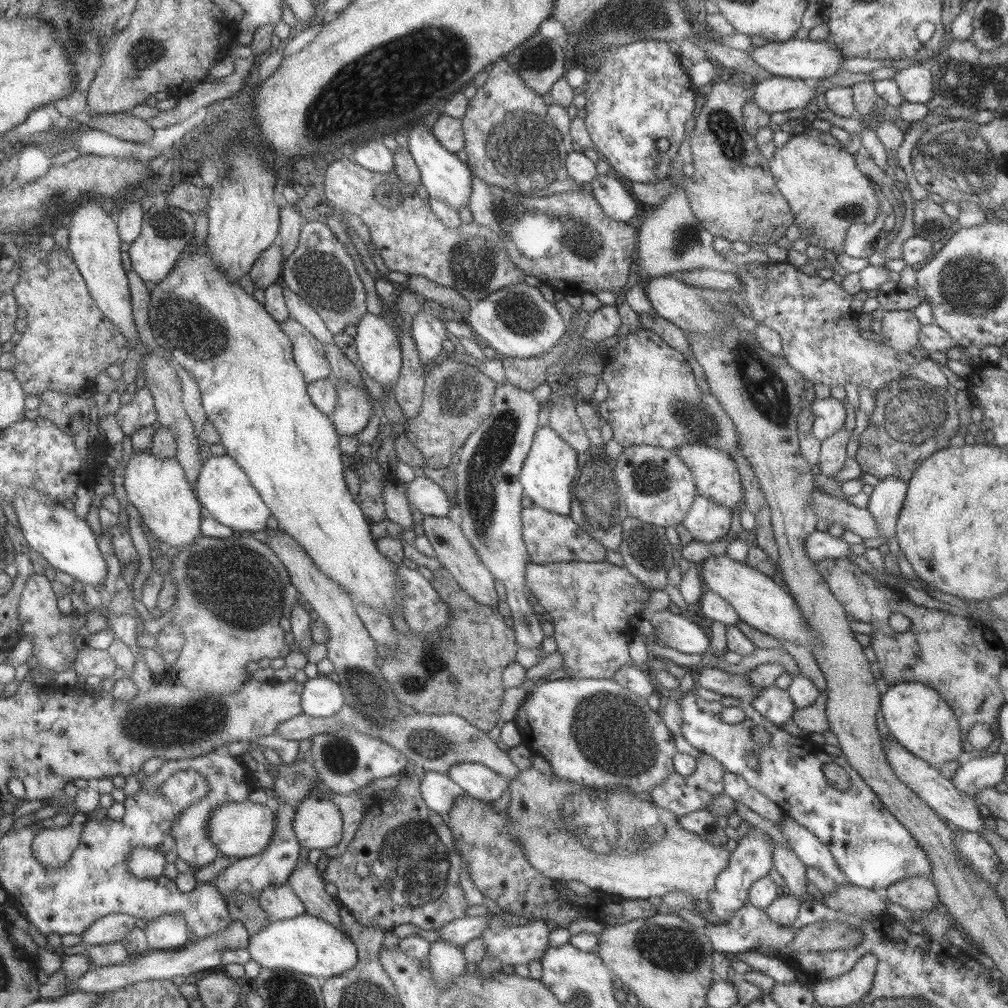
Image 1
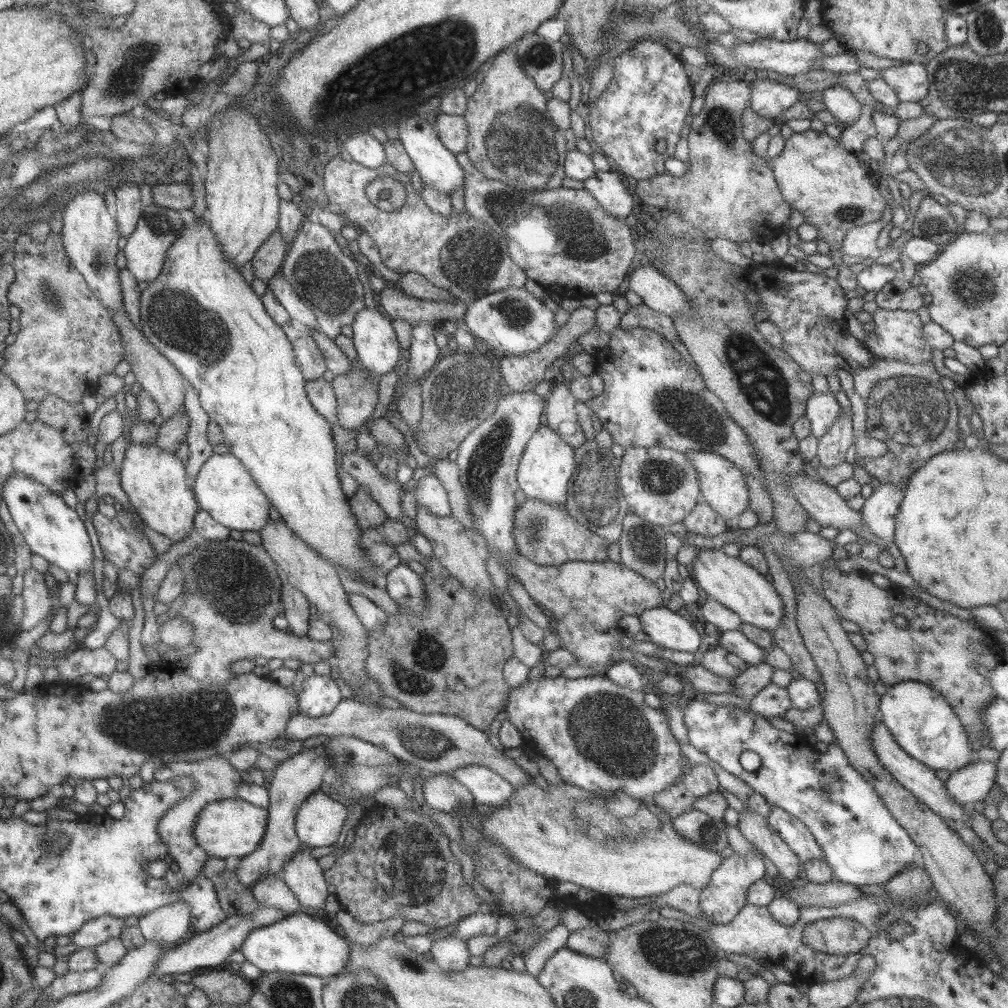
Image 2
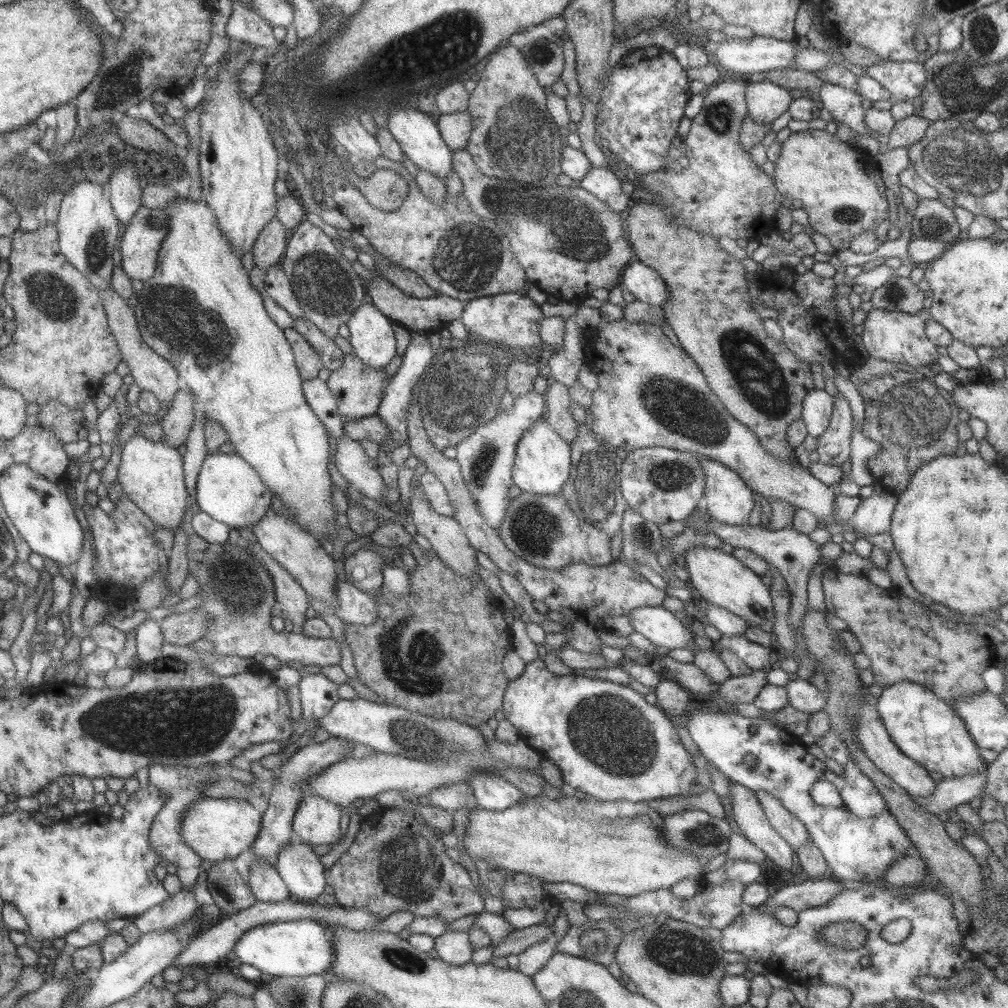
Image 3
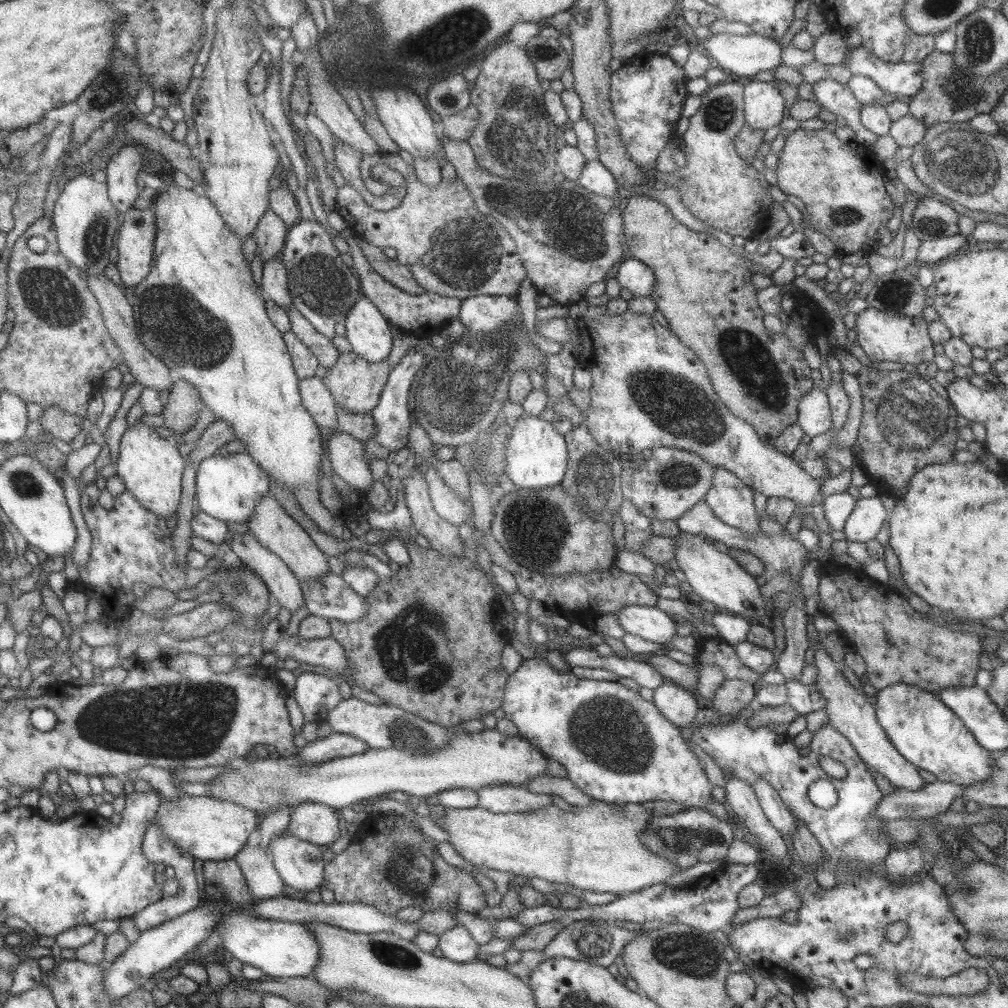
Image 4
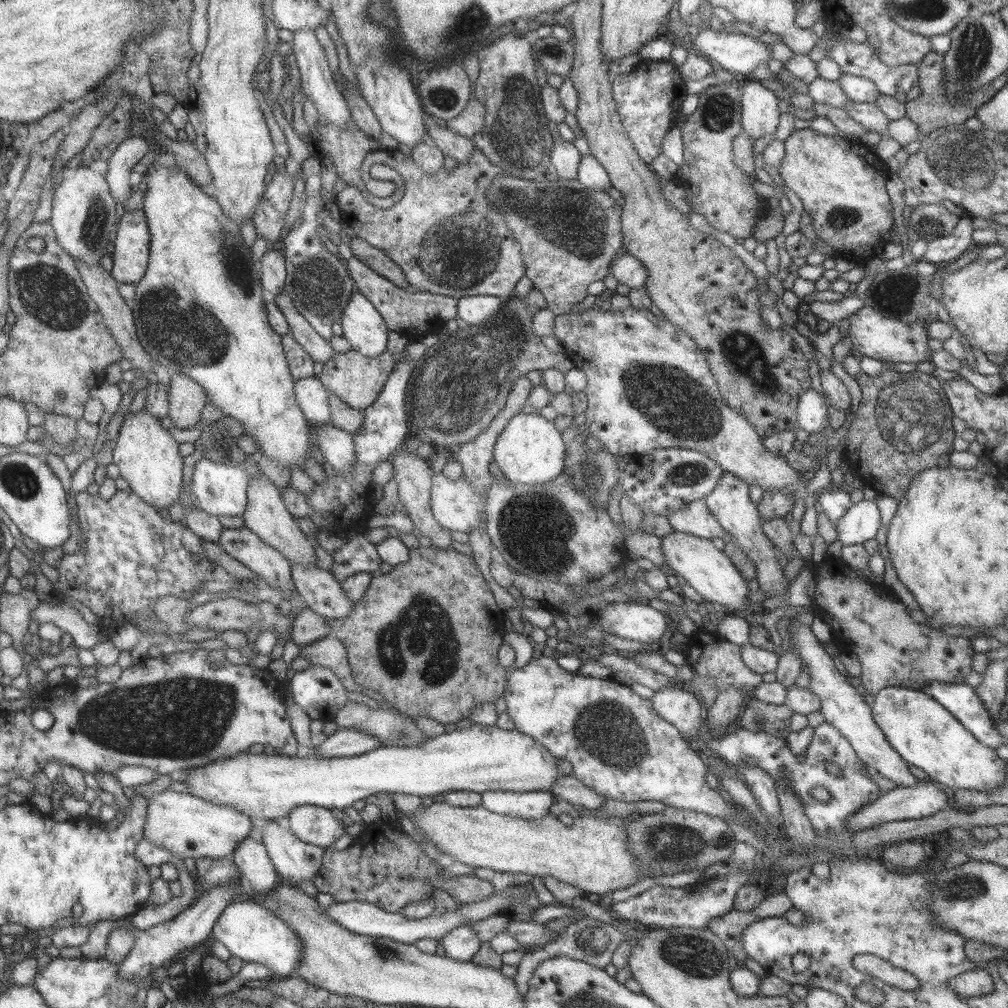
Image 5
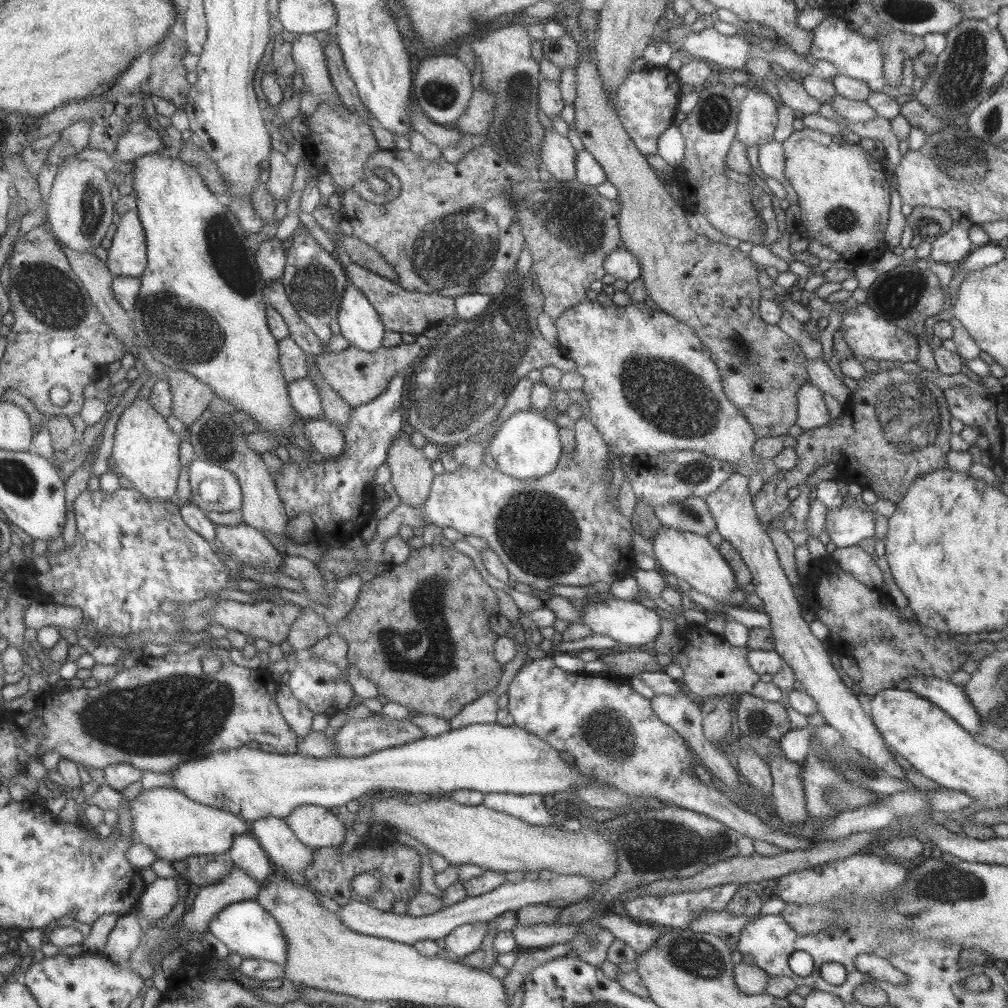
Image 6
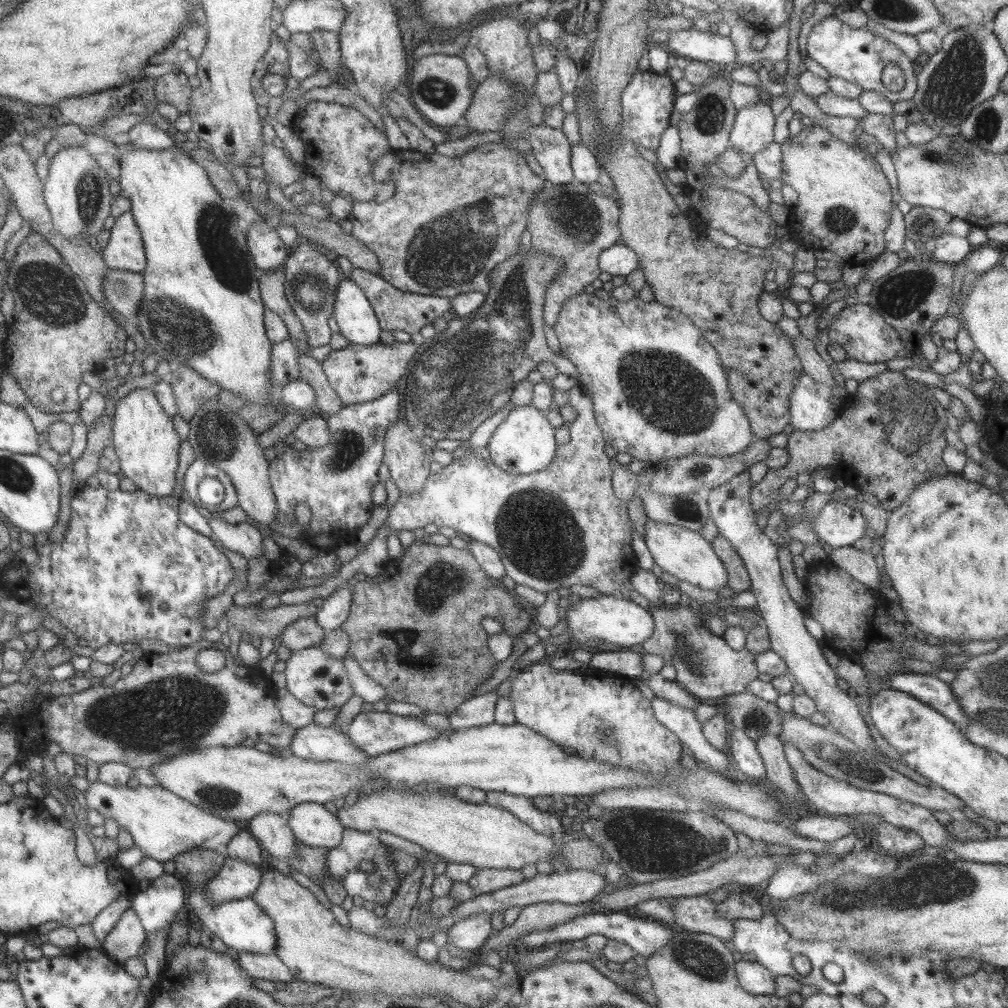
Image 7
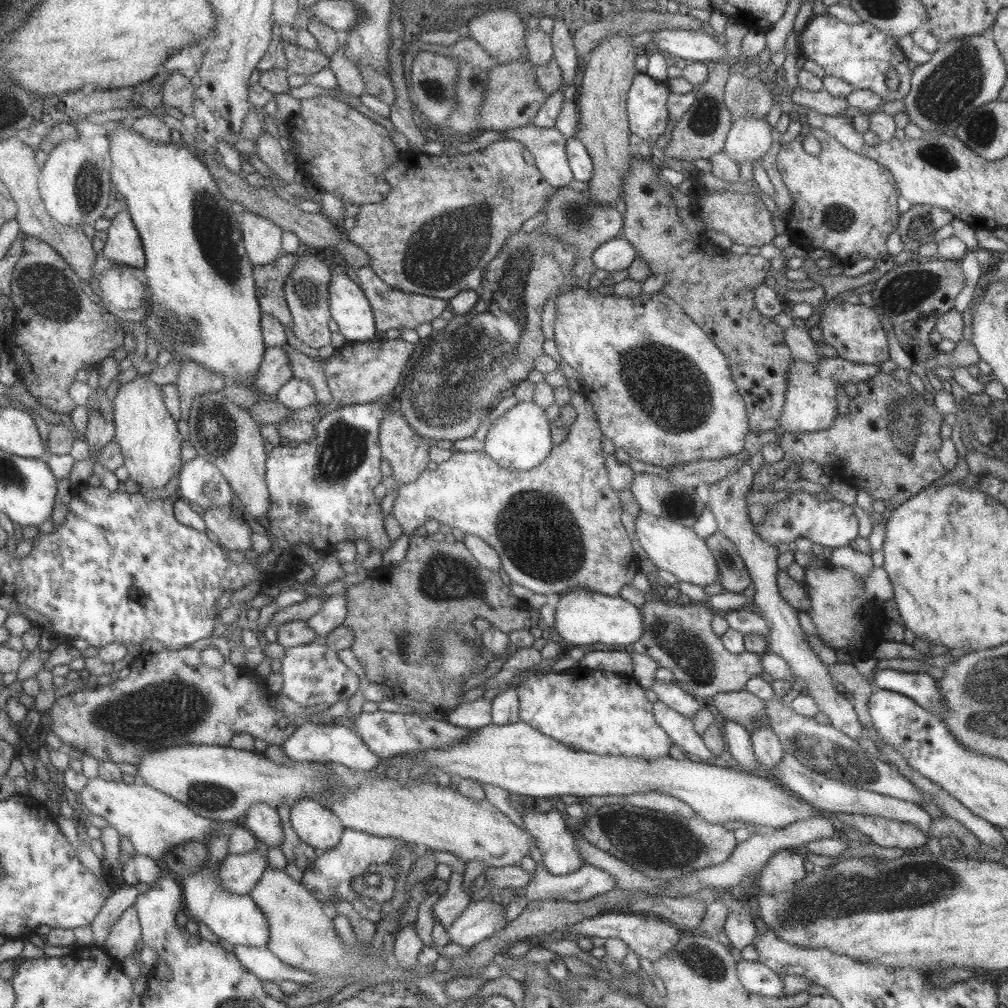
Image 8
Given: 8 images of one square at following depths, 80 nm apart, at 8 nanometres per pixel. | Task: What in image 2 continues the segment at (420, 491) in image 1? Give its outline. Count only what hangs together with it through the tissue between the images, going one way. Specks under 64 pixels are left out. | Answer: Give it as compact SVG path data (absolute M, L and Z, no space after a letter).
M423 476L416 485L416 502L425 507L431 514L448 517L450 506L443 485L435 476Z

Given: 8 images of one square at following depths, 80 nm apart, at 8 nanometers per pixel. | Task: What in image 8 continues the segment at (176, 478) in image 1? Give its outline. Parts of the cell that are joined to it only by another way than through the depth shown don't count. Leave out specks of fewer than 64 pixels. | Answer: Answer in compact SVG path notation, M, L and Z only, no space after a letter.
M137 375L130 382L118 387L117 394L112 402L114 420L114 439L119 445L123 456L123 467L127 470L128 478L135 482L144 493L165 486L174 474L181 469L181 435L175 427L176 420L168 414L163 404L161 387L149 382L145 375Z

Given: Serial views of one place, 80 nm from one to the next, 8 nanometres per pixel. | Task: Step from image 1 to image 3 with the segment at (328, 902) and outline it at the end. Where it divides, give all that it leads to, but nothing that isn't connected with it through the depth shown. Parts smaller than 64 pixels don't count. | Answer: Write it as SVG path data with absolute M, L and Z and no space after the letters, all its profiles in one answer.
M293 839L277 852L276 861L274 868L293 899L311 903L323 892L324 868L309 844Z

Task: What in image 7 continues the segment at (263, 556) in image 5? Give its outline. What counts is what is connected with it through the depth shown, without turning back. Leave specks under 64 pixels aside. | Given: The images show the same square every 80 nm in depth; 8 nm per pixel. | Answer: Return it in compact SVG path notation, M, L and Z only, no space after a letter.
M219 516L208 519L209 528L215 539L222 546L241 554L246 560L249 557L262 556L261 540L264 534L245 521L229 524Z

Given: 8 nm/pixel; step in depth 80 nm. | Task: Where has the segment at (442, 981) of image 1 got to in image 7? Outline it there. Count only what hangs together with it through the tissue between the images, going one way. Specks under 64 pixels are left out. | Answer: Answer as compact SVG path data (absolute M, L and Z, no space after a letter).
M478 912L452 922L446 930L447 944L462 950L479 950L490 936L491 920L487 913Z

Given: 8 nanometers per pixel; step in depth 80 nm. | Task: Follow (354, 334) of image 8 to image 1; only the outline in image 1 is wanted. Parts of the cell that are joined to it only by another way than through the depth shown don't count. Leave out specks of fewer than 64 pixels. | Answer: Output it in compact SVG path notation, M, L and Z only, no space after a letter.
M365 311L360 318L353 341L361 368L383 390L391 390L403 360L398 338L380 315Z

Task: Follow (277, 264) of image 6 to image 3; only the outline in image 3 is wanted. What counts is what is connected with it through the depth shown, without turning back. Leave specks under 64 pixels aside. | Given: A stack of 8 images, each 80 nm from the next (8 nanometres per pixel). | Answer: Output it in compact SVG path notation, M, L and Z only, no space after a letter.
M279 263L270 266L265 271L263 294L286 310L292 320L299 319L299 317L305 319L299 302L291 290L288 278Z

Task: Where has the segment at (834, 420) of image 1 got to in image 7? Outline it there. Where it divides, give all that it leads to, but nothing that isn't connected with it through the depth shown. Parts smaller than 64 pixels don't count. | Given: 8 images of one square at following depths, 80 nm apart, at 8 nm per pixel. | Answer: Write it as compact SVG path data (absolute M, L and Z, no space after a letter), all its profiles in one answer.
M802 371L789 396L788 424L800 431L821 430L838 414L831 406L829 388L813 381Z

